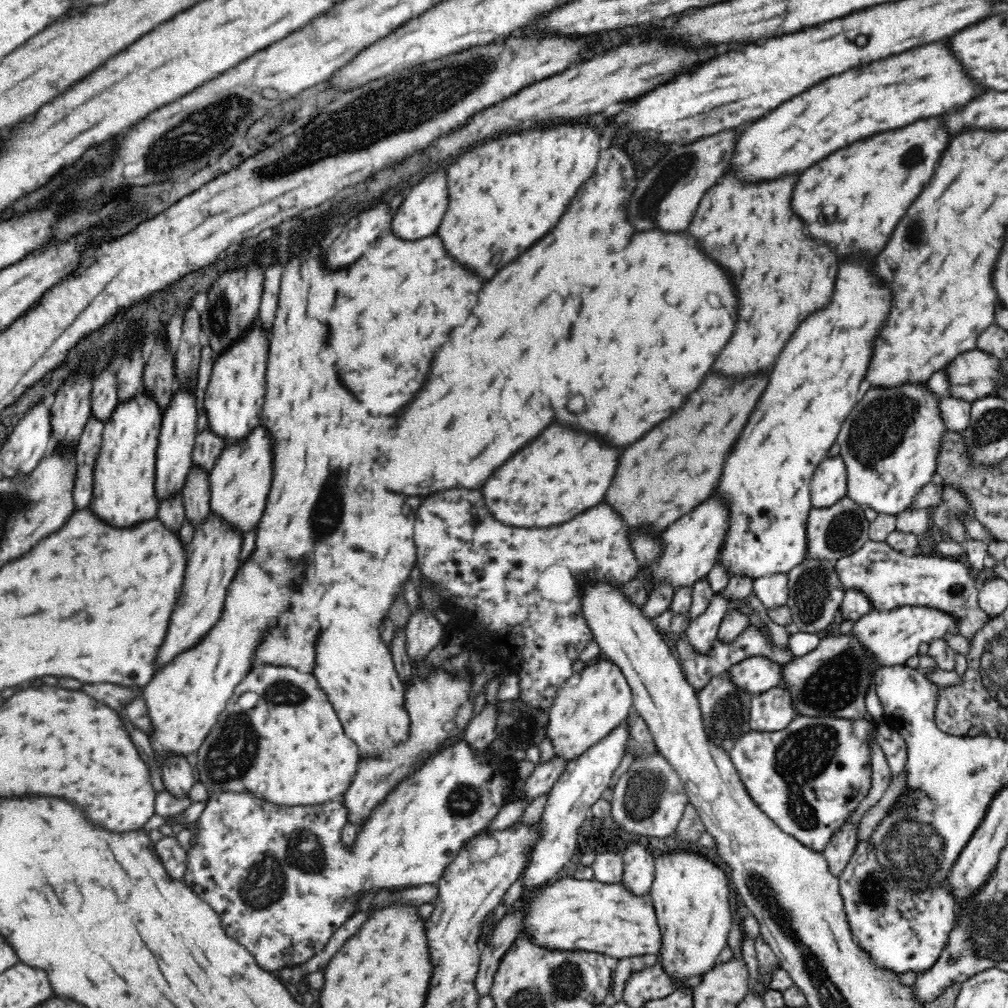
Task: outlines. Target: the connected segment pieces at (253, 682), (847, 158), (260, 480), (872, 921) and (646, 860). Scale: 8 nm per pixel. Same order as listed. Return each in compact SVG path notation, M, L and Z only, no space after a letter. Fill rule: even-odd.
M262 664L236 685L228 699L226 710L222 711L196 756L196 770L199 782L214 792L249 792L256 798L264 798L280 806L314 806L342 796L352 784L358 770L356 744L346 736L332 704L318 686L312 674L302 674L292 668ZM244 692L256 692L258 704L252 710L242 710L238 698Z
M940 116L914 122L912 126L906 126L904 130L886 130L878 138L856 142L844 150L838 150L836 154L830 154L824 162L818 162L810 170L806 170L792 192L792 210L804 220L808 236L814 240L828 242L840 258L852 254L852 256L864 256L872 260L890 240L896 224L906 214L908 206L918 198L922 188L930 182L936 162L942 158L942 152L948 148L947 130L944 128Z
M258 424L246 438L227 444L220 452L216 466L209 473L210 508L231 528L246 534L260 522L267 505L273 473L273 440L271 434Z
M870 840L858 842L853 856L839 876L839 889L854 940L871 956L878 968L891 970L895 974L904 974L910 970L916 974L922 974L934 966L934 962L938 960L948 942L955 920L957 903L947 887L947 880L934 888L924 886L920 890L911 890L897 876L895 869L889 863L886 866L880 866L876 859L876 849L872 847L872 840Z
M635 838L623 854L623 863L621 882L632 894L647 896L655 876L655 857L648 852L648 847Z

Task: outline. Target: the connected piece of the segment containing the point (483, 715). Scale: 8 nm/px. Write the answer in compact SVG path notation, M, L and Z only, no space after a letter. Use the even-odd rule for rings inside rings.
M499 701L495 705L487 703L484 710L477 716L474 716L465 729L464 737L466 742L479 754L484 754L484 751L497 738L496 720L498 720L498 705Z

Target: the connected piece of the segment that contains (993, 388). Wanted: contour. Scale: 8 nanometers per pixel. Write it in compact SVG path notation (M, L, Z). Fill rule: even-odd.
M978 348L958 354L949 362L949 393L957 399L972 402L994 396L1004 384L1001 362Z

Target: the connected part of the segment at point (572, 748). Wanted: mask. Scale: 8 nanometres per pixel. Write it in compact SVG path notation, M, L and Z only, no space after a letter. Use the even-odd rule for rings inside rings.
M604 658L596 661L596 664L586 665L580 672L574 672L558 689L552 707L550 707L550 720L546 735L552 741L555 754L565 758L568 762L574 761L618 729L627 720L628 714L631 714L632 710L633 694L626 677L618 666Z

